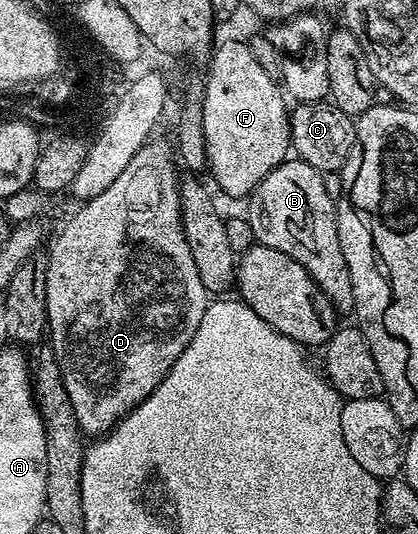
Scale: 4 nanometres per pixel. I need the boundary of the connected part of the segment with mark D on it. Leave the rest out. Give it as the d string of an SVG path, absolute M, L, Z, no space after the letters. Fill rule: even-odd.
M153 139L142 146L138 154L114 178L111 186L106 186L102 194L92 200L83 201L80 209L64 224L64 229L56 236L52 249L48 252L45 267L46 314L48 315L47 339L54 350L54 358L62 370L62 382L66 386L66 394L70 394L70 406L74 406L74 414L78 418L81 433L88 438L100 438L112 431L121 420L129 416L134 409L143 404L146 398L166 378L166 374L178 362L182 350L190 346L190 338L198 330L202 322L202 314L210 303L210 293L206 286L202 286L202 278L198 278L198 266L194 262L194 254L190 254L190 242L186 242L186 234L182 226L180 213L180 181L176 176L177 161L174 159L174 148L164 140Z

